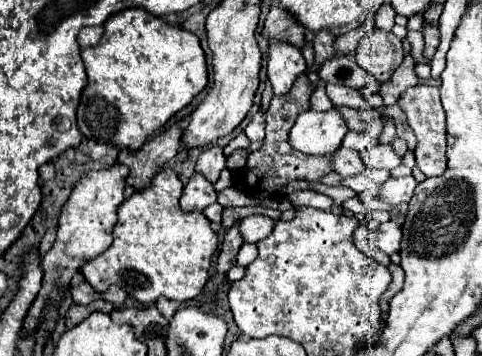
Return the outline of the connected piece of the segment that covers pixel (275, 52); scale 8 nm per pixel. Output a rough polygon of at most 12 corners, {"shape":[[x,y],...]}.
{"shape":[[270,45],[274,95],[288,93],[306,61],[298,47]]}

